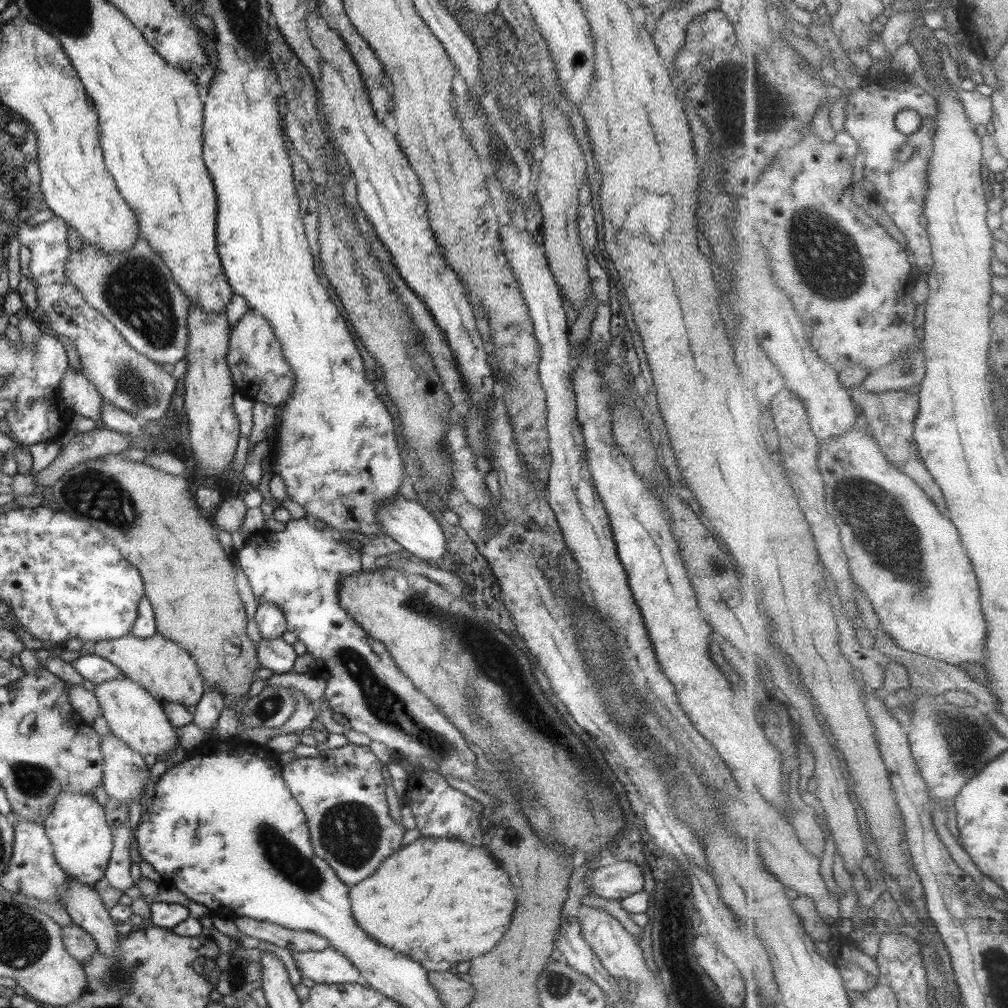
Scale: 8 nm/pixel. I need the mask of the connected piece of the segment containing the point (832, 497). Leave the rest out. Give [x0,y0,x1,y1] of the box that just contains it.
[819,427,990,666]

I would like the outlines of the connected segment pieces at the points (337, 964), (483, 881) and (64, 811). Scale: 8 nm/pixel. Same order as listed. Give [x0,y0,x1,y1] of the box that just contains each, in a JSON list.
[[292,948,367,986],[348,836,517,972],[43,791,113,886]]

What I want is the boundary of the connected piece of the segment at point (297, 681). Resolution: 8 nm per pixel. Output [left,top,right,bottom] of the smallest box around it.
[266,672,327,705]

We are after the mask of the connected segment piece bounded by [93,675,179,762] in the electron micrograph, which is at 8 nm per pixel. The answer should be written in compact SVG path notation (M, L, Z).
M127 675L95 685L93 693L102 708L111 733L122 739L130 748L142 756L153 754L158 759L174 761L166 752L174 750L178 744L176 728L172 726L163 709L163 703L152 696L141 684L134 682Z

